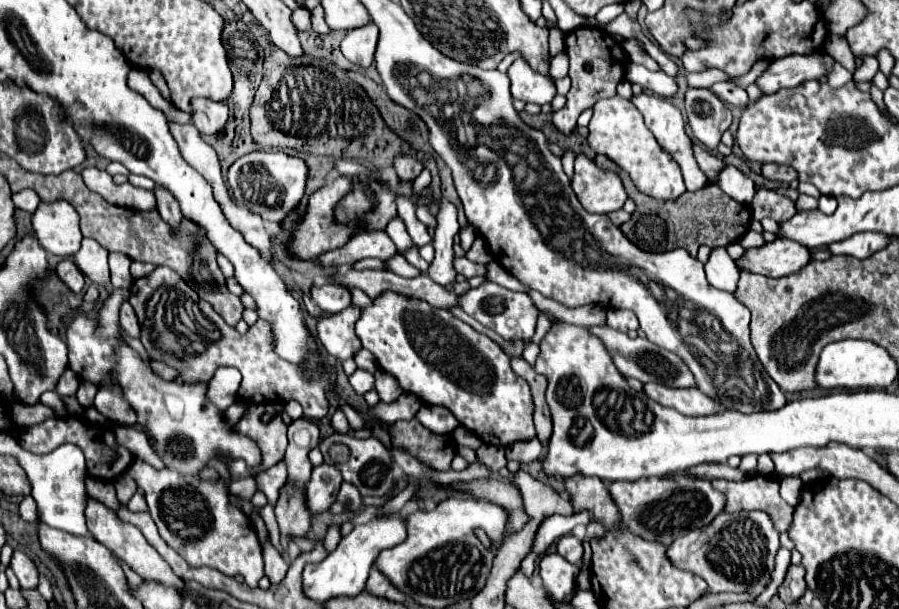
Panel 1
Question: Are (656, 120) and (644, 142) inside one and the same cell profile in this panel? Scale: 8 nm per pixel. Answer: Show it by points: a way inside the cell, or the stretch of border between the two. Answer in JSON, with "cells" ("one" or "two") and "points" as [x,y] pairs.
{"cells":"two","points":[[631,99],[632,103],[643,115],[644,123],[654,134],[658,145],[664,151],[667,151],[676,160],[676,163],[680,165],[687,192]]}

